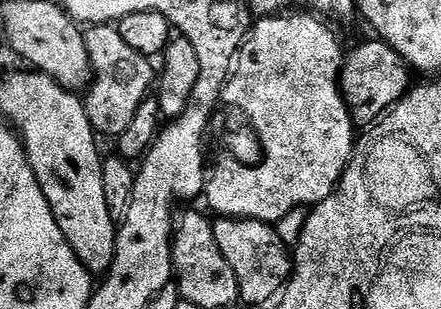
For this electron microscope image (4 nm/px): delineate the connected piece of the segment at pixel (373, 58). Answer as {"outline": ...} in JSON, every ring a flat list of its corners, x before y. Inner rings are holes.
{"outline":[[373,39,345,53,340,77,344,102,355,125,362,130,377,124,412,87,412,72,402,55,385,40]]}

